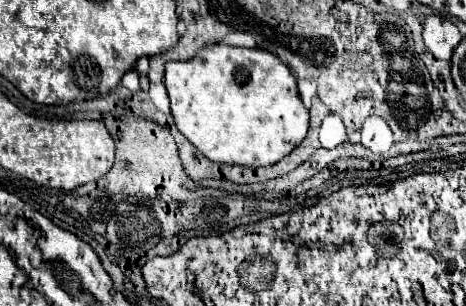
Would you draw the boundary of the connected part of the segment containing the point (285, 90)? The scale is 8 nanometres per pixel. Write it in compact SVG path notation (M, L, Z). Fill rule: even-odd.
M211 44L195 58L185 62L167 62L165 86L171 98L171 114L179 132L209 160L241 166L271 166L297 148L309 128L309 110L303 106L297 80L287 64L275 54L259 48L235 48L227 44Z

